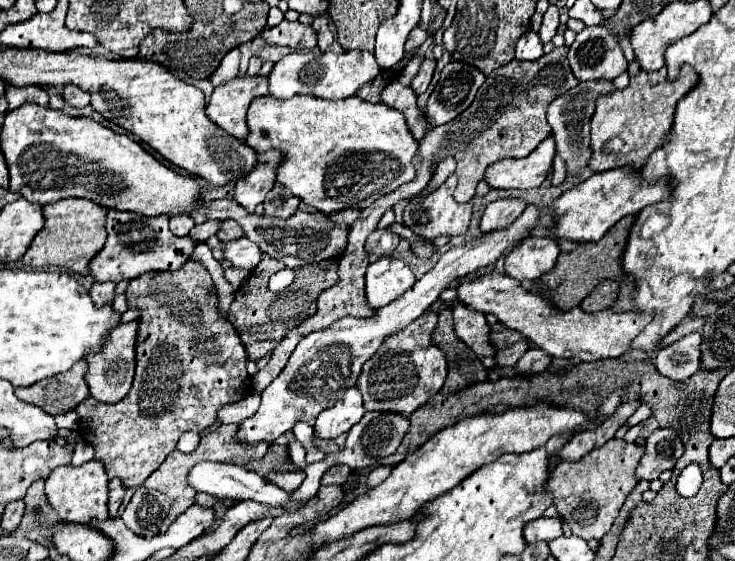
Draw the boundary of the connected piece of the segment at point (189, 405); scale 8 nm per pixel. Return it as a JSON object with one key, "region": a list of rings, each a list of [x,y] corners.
{"region":[[[189,260],[181,270],[175,270],[175,272],[149,272],[145,276],[139,276],[135,280],[129,282],[127,290],[125,290],[125,296],[127,296],[127,304],[129,308],[137,308],[139,310],[139,330],[137,330],[137,344],[135,344],[135,358],[137,358],[137,366],[135,366],[135,380],[133,380],[133,386],[131,386],[131,392],[117,404],[103,404],[103,402],[97,402],[93,396],[85,398],[79,408],[75,410],[79,414],[79,426],[81,426],[81,432],[83,432],[83,438],[95,448],[95,458],[105,466],[107,470],[107,476],[109,478],[121,478],[123,486],[127,488],[139,488],[163,462],[165,458],[175,450],[177,446],[177,440],[181,438],[181,434],[189,432],[189,430],[195,430],[199,434],[203,434],[205,430],[209,430],[215,422],[217,422],[217,412],[225,406],[225,404],[235,404],[243,398],[247,398],[253,388],[249,386],[249,374],[247,374],[247,354],[245,354],[245,348],[237,336],[237,330],[225,320],[225,316],[219,312],[219,300],[217,300],[217,288],[209,276],[209,272],[205,270],[205,266],[201,262],[195,262],[195,260]]]}

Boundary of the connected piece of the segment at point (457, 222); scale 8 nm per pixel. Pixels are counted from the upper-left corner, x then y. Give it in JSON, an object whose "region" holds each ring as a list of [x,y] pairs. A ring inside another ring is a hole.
{"region":[[[451,174],[435,192],[431,192],[429,196],[425,198],[411,198],[405,206],[405,214],[403,214],[403,222],[407,228],[411,228],[417,236],[425,238],[425,240],[433,240],[437,236],[443,236],[443,234],[449,234],[449,236],[459,236],[459,234],[465,234],[467,228],[469,228],[469,222],[471,222],[471,214],[473,214],[473,204],[467,202],[467,204],[457,204],[453,200],[453,190],[457,186],[457,176]]]}

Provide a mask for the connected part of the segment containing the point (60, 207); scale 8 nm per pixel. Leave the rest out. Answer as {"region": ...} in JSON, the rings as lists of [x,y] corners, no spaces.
{"region":[[[65,198],[43,206],[43,214],[45,214],[45,228],[35,236],[21,262],[31,268],[63,266],[77,274],[87,276],[87,266],[93,260],[91,256],[103,248],[107,238],[105,234],[107,208],[85,198]]]}

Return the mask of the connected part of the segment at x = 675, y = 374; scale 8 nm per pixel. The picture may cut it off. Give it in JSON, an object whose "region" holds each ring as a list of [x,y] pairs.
{"region":[[[700,332],[687,334],[675,344],[663,348],[655,358],[655,366],[663,376],[671,380],[685,380],[699,370],[700,346]]]}

